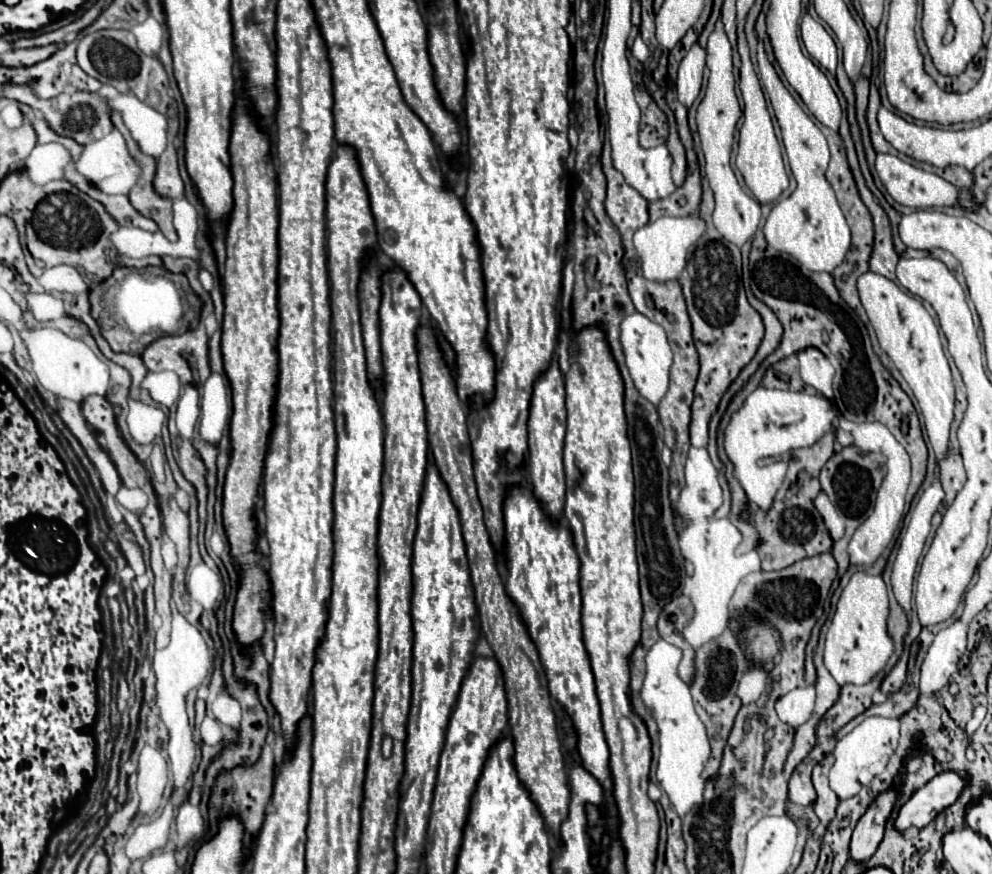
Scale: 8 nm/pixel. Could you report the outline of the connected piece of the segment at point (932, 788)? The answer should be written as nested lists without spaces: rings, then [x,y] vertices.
[[[951,771],[939,773],[919,791],[915,791],[909,801],[901,805],[893,823],[895,829],[899,833],[903,833],[909,827],[923,829],[927,823],[935,819],[937,813],[941,813],[947,805],[957,801],[963,787],[965,787],[965,779],[959,773],[951,773]]]

